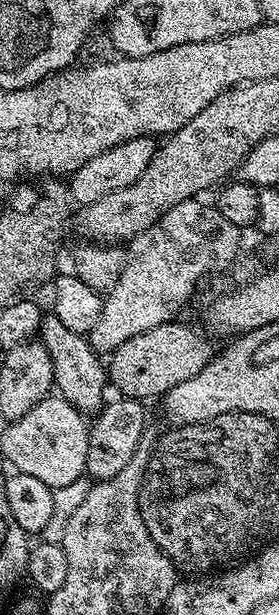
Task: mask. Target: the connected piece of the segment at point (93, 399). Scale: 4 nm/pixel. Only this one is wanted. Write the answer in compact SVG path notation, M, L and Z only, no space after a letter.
M48 311L41 316L38 339L54 363L54 387L59 396L83 413L99 412L106 403L104 395L108 392L107 368L87 338L64 326L56 313Z

